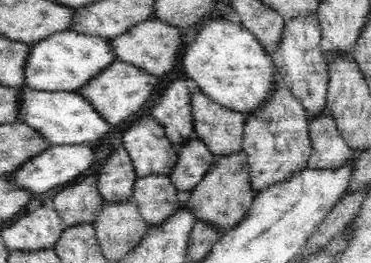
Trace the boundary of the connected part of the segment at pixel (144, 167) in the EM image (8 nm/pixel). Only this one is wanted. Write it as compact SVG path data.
M147 112L121 134L123 148L129 153L137 177L162 173L170 177L177 160L175 145L166 137L163 127Z

